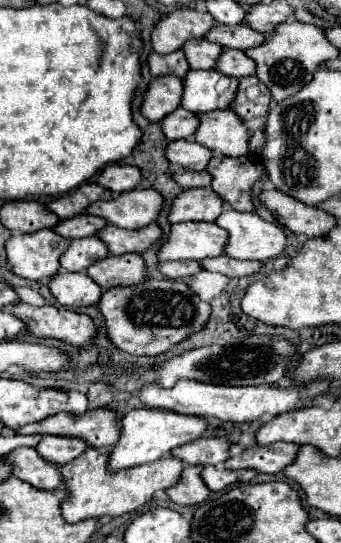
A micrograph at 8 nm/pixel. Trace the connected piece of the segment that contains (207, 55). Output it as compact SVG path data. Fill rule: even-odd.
M192 39L182 49L192 69L216 69L218 57L222 53L222 45L208 39Z

